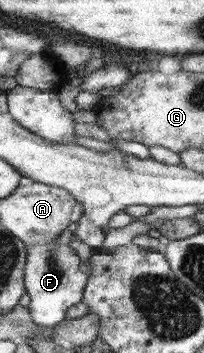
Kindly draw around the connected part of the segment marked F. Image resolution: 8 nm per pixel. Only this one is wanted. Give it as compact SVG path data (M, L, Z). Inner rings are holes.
M50 241L46 245L28 247L25 286L30 297L29 312L45 334L52 333L56 326L68 319L68 311L83 301L89 276L80 269L80 265L82 259L70 245Z

